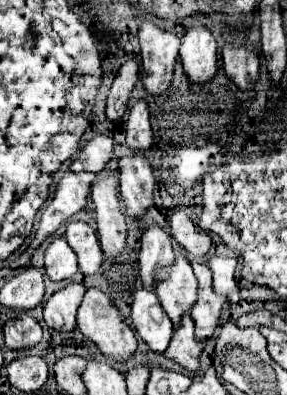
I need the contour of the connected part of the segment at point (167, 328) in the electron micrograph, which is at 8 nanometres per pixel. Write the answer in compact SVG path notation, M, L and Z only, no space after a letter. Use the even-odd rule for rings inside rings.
M138 289L134 293L130 317L136 327L136 333L148 343L148 347L156 353L164 353L170 343L174 325L170 317L166 317L166 311L162 309L154 291Z

